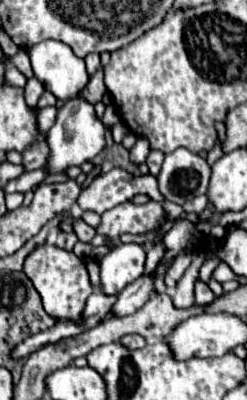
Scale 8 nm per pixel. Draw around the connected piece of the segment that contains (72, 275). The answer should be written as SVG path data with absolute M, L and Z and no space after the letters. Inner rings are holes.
M44 242L44 244L36 246L32 250L32 254L28 254L28 258L24 260L24 272L32 280L38 294L42 296L44 310L52 318L56 318L56 320L64 320L64 318L78 320L82 316L86 298L94 292L94 288L90 284L90 276L88 276L84 260L80 260L74 252L60 250L58 246Z

